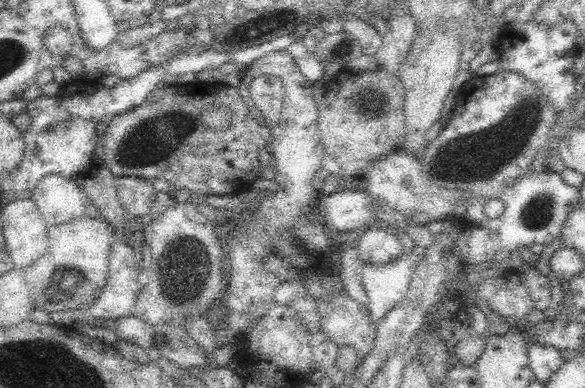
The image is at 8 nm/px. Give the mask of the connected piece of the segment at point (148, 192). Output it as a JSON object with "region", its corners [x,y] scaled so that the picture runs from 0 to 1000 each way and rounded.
{"region":[[[234,454],[197,456],[198,497],[222,564],[241,559],[255,564],[262,557],[267,490],[262,474]]]}

